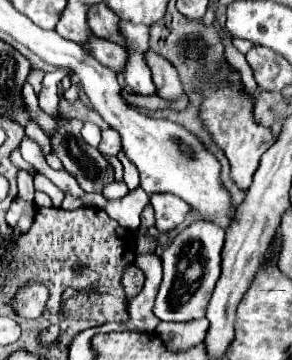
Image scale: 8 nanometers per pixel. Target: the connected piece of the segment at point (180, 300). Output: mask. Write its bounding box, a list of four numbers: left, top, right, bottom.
[154,220,224,322]

